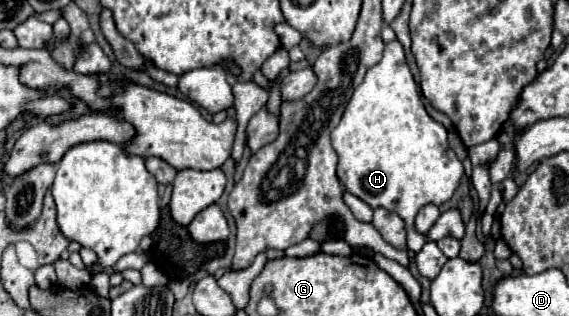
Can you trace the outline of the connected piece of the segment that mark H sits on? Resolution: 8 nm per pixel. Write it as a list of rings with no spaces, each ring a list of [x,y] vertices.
[[[400,41],[386,43],[380,63],[368,69],[364,83],[354,91],[352,99],[348,101],[342,121],[332,131],[332,147],[338,155],[338,177],[342,185],[352,195],[368,203],[372,209],[384,207],[400,215],[406,223],[406,249],[418,253],[426,243],[426,237],[414,229],[414,217],[418,209],[428,203],[442,205],[444,201],[448,201],[454,195],[460,177],[464,175],[464,167],[456,153],[452,153],[452,149],[448,147],[446,129],[426,113],[416,93],[416,83],[406,63],[406,55]]]

